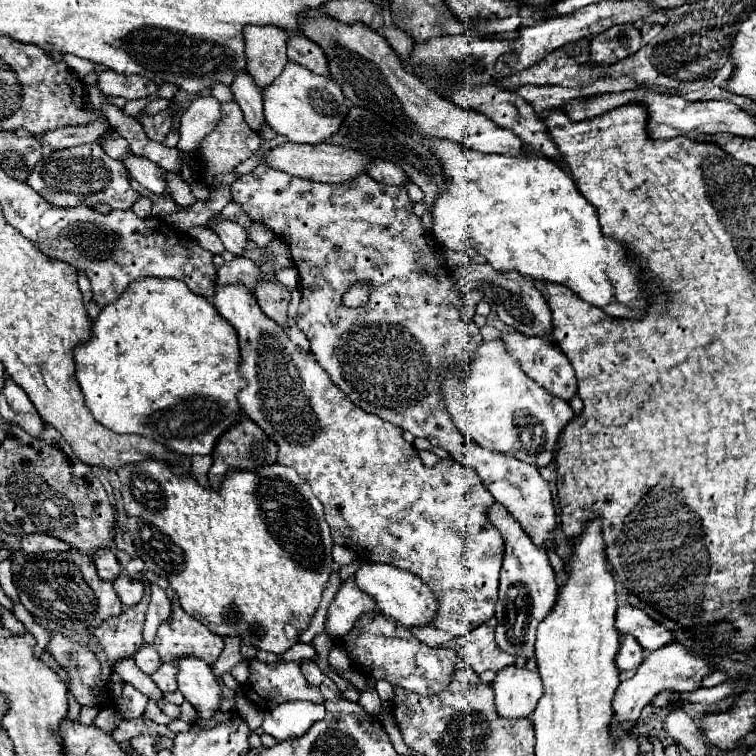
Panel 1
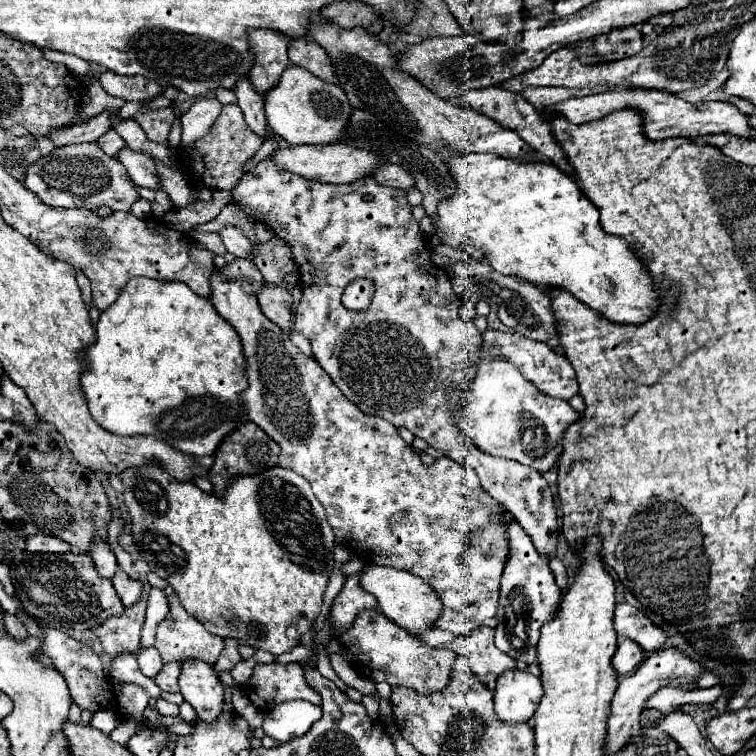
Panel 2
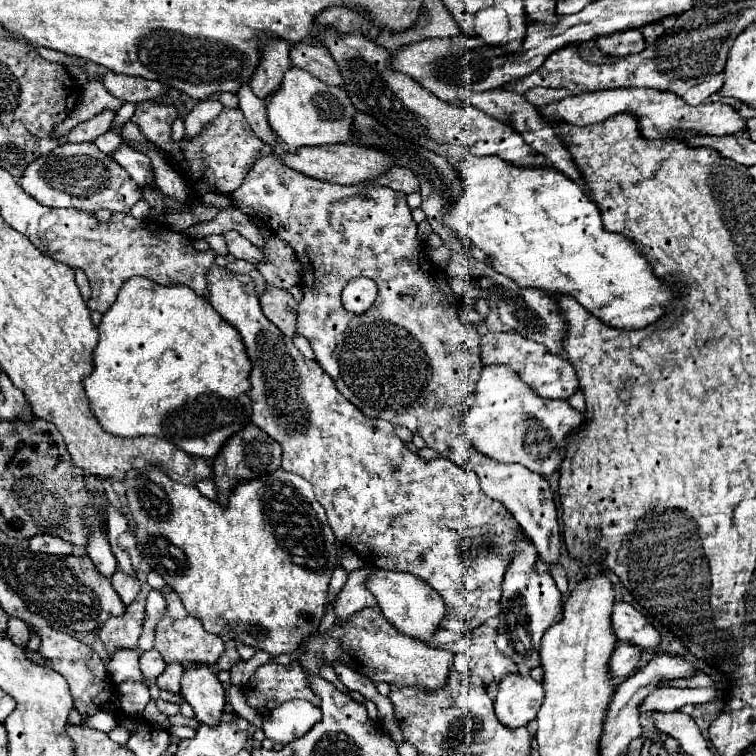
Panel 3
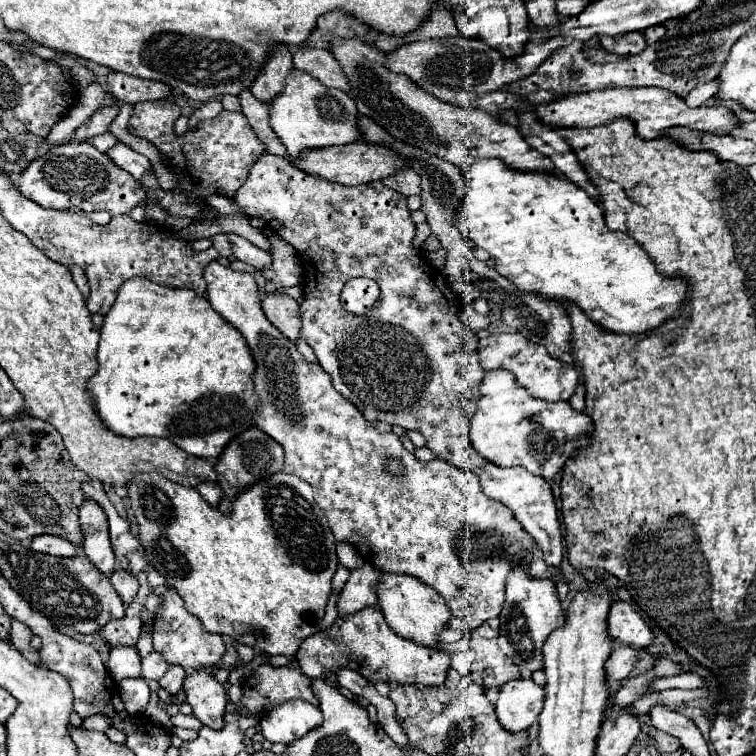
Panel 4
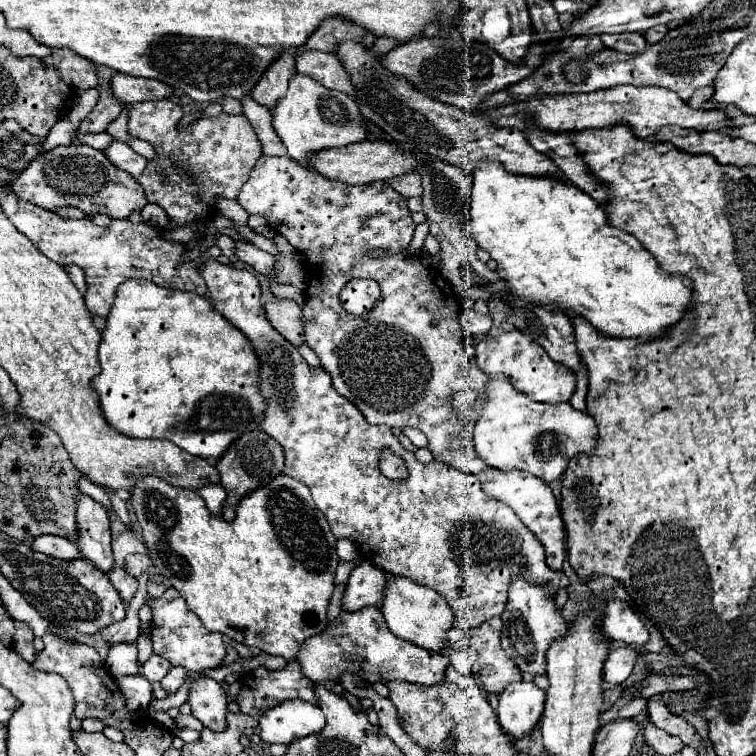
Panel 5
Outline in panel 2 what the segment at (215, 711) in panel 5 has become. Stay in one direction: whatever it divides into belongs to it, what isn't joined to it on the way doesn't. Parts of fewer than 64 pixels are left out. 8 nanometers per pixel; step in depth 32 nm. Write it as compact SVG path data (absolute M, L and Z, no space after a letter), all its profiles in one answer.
M200 660L182 662L180 694L196 710L198 720L214 722L222 712L224 688L212 666Z

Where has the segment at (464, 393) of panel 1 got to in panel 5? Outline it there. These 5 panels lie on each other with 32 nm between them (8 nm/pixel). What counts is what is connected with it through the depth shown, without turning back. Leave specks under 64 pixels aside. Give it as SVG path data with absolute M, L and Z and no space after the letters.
M492 376L488 380L488 402L482 404L482 416L474 428L476 452L490 468L502 472L524 470L546 484L558 480L568 462L578 454L592 454L598 440L598 428L588 412L574 410L566 404L534 404L522 392L514 392L514 386L504 376Z

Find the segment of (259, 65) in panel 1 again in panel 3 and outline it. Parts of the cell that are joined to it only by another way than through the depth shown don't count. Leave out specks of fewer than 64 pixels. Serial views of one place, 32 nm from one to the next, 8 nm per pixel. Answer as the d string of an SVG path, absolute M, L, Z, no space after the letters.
M264 36L260 38L260 44L262 44L262 62L258 72L254 72L250 88L258 98L266 100L280 88L286 70L292 68L292 62L288 42Z

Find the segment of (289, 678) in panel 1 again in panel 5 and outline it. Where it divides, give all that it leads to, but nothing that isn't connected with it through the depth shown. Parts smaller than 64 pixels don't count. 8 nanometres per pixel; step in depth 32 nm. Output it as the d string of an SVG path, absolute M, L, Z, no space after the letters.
M294 660L294 662L288 662L282 670L266 670L266 668L256 668L248 674L244 674L244 678L240 680L240 692L236 696L236 702L240 704L240 710L244 714L250 714L250 716L256 716L260 718L268 708L284 702L284 700L290 700L290 698L300 698L300 700L306 700L310 704L318 704L318 698L314 694L314 682L312 680L306 680L300 672L300 664Z

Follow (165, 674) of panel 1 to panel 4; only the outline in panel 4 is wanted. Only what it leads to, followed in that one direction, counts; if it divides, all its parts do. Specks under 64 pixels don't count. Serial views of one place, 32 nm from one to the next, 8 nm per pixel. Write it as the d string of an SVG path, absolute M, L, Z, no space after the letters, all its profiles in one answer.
M170 666L168 672L164 674L164 678L160 680L160 686L168 692L168 694L176 694L180 688L182 688L182 682L184 682L184 668L182 666Z

